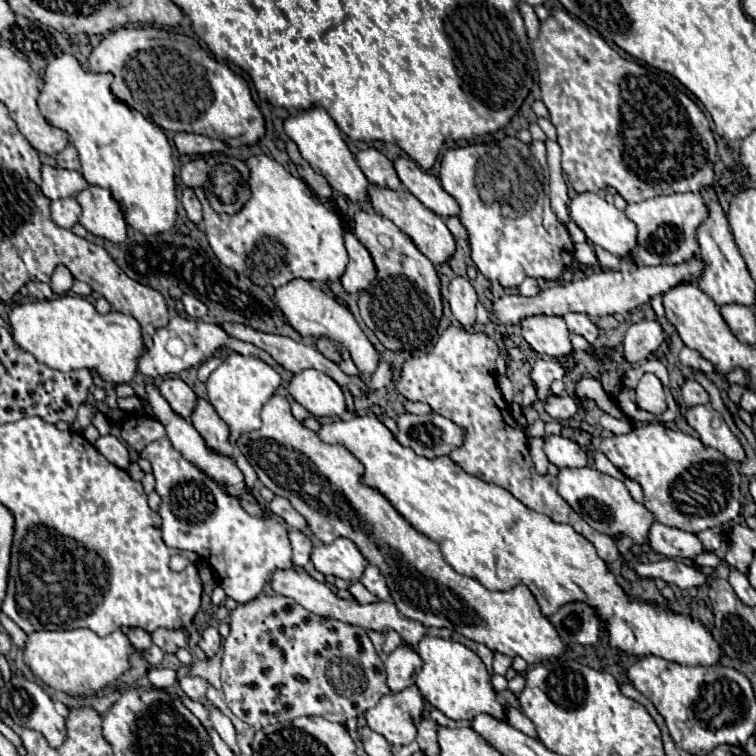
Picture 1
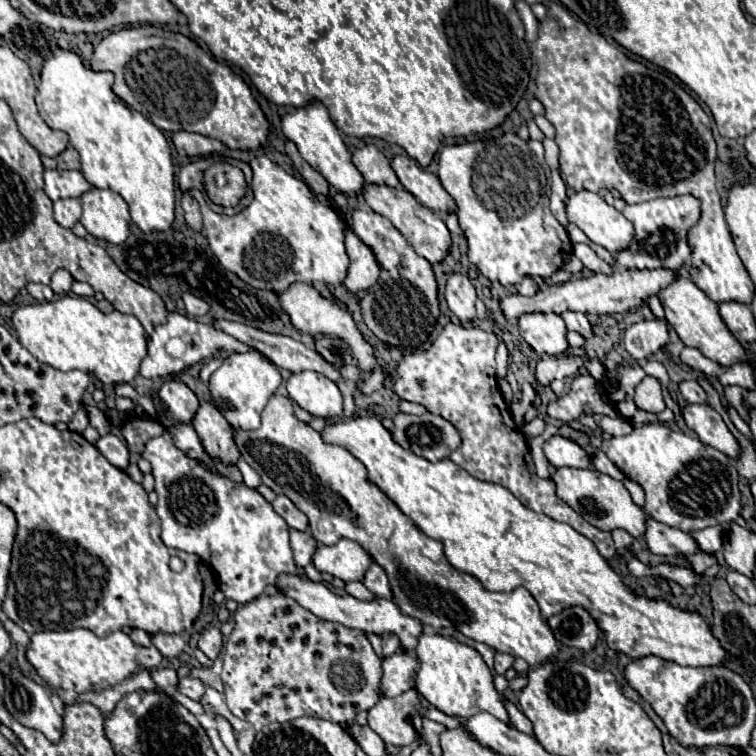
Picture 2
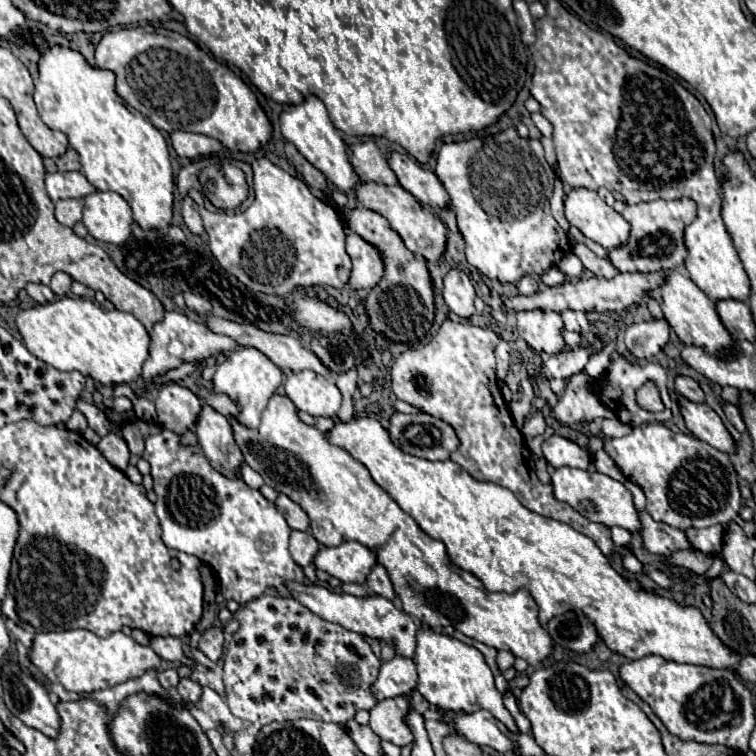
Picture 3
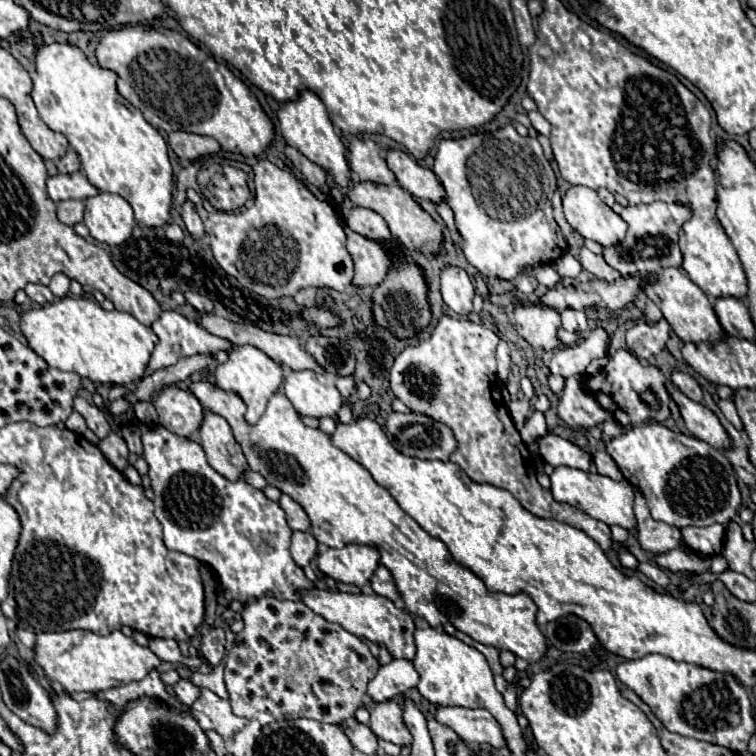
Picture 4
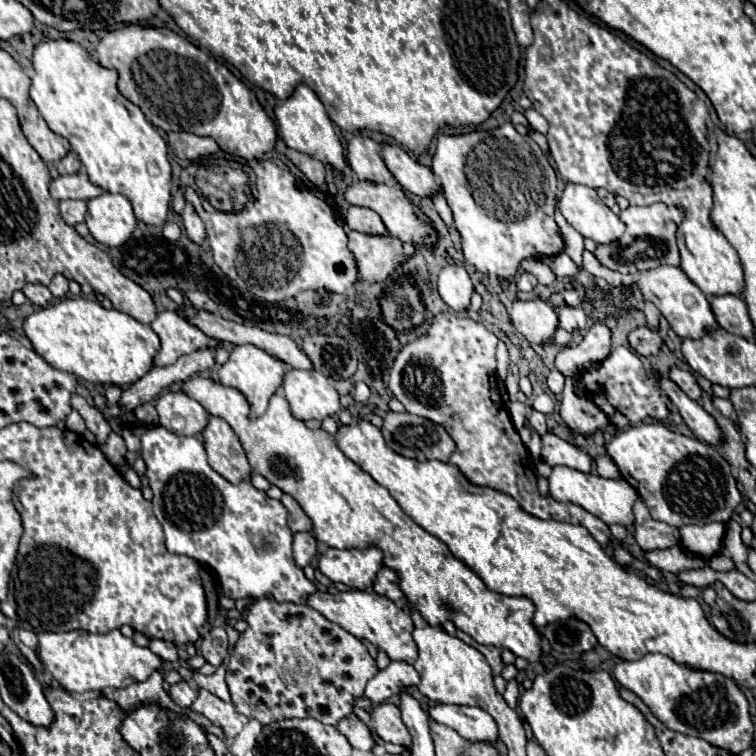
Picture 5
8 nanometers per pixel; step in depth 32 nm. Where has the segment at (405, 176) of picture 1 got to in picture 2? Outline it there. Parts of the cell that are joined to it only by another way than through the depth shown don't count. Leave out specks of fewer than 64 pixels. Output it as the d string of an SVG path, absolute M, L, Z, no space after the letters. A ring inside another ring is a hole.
M394 156L390 164L392 164L392 170L396 172L400 184L410 194L414 194L414 198L420 204L424 204L436 212L456 210L452 198L448 196L448 192L440 184L438 176L424 170L416 160L410 160L408 156Z

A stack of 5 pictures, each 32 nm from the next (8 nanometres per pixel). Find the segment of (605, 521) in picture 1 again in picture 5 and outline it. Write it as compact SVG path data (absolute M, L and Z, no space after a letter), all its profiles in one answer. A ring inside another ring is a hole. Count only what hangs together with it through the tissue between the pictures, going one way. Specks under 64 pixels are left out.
M554 466L548 478L548 486L550 486L550 496L556 502L574 502L584 510L588 510L590 514L598 516L606 524L630 526L634 522L632 502L638 498L638 494L626 480L606 480L600 478L598 474L582 474L568 466Z

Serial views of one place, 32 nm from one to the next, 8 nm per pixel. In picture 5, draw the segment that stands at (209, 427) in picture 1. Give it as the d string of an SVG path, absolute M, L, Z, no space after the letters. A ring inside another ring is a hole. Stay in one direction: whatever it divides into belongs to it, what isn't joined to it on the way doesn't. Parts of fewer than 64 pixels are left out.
M216 416L208 418L208 426L202 432L202 440L208 454L208 464L232 484L250 482L252 466L244 454L244 448L234 430Z

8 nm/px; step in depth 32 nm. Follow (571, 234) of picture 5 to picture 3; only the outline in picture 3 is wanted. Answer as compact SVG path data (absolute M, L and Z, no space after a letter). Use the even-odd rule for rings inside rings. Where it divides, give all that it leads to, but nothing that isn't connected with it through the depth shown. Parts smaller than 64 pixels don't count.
M556 178L554 194L552 194L552 198L550 198L552 216L556 218L556 222L560 224L560 228L562 228L562 230L568 234L568 230L570 230L570 224L568 224L568 220L564 218L564 204L562 204L562 200L564 200L564 190L562 190L562 184L560 184L560 180Z

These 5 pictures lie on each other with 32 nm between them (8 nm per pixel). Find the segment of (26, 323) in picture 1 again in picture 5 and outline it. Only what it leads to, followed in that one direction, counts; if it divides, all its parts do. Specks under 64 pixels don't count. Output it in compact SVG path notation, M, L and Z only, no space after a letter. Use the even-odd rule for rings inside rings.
M64 298L58 304L52 304L48 308L42 308L40 312L34 312L24 322L26 336L34 344L36 352L54 368L76 374L78 378L84 378L94 384L116 384L116 386L128 386L128 378L142 378L150 368L154 368L154 358L160 348L160 340L156 332L134 320L132 316L118 312L118 310L106 310L98 302L88 298Z

